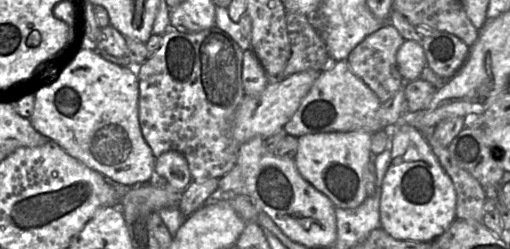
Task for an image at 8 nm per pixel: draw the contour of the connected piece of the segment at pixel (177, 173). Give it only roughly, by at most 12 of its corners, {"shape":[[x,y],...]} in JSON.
{"shape":[[182,153],[156,158],[155,177],[182,192],[192,181]]}

